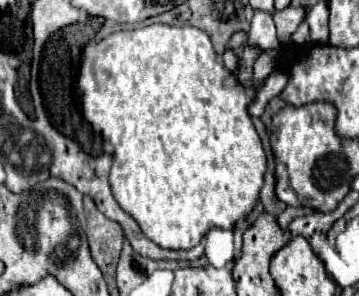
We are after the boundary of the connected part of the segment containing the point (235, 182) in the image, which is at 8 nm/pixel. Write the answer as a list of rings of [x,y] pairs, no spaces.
[[[151,24],[145,28],[137,30],[121,30],[113,32],[101,42],[89,42],[83,50],[83,62],[81,62],[81,72],[77,80],[77,90],[81,96],[81,106],[83,106],[83,118],[91,124],[91,128],[101,134],[107,142],[113,144],[113,168],[109,174],[109,184],[113,190],[115,200],[119,206],[135,218],[143,234],[153,240],[161,248],[169,250],[189,250],[199,244],[199,240],[211,230],[211,228],[225,228],[231,230],[239,218],[245,218],[257,198],[259,190],[263,186],[263,174],[267,170],[267,158],[261,146],[261,140],[251,124],[251,116],[247,114],[247,106],[251,98],[245,94],[245,88],[237,82],[235,74],[231,74],[217,58],[209,36],[195,28],[195,26],[167,26],[167,24]]]

